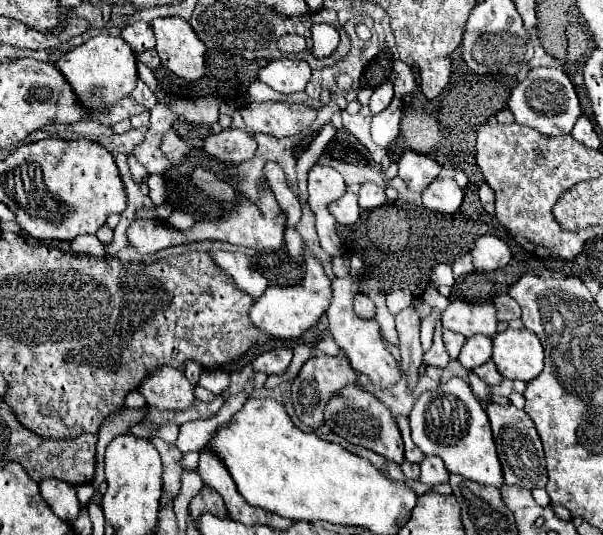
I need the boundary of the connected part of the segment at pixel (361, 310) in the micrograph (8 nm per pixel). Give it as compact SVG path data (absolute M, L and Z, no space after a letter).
M357 294L355 314L357 314L359 318L363 318L363 320L371 320L371 318L375 318L375 314L377 314L377 306L375 306L375 302L373 302L369 296Z

